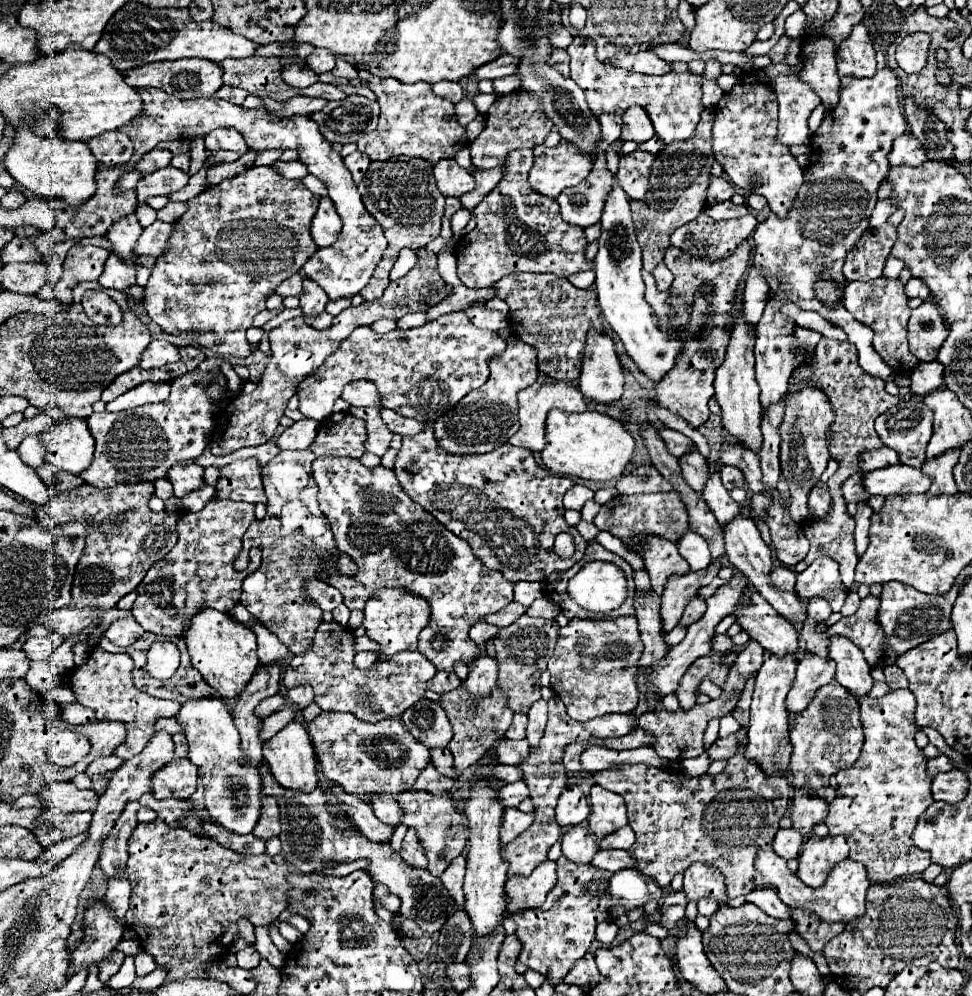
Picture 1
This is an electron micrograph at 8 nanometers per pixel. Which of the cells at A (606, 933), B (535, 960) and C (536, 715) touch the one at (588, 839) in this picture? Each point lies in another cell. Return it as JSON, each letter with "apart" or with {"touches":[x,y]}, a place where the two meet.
{"A":"apart","B":{"touches":[573,861]},"C":"apart"}

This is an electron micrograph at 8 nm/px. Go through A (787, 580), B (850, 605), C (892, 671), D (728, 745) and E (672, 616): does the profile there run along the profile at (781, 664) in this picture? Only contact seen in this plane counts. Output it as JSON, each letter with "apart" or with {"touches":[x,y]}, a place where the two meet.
{"A":"apart","B":"apart","C":"apart","D":{"touches":[747,737]},"E":"apart"}

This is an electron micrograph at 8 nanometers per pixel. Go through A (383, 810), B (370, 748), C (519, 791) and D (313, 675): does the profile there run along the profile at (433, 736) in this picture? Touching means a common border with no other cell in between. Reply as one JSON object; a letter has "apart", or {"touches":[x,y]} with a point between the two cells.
{"A":"apart","B":{"touches":[412,734]},"C":"apart","D":{"touches":[410,706]}}

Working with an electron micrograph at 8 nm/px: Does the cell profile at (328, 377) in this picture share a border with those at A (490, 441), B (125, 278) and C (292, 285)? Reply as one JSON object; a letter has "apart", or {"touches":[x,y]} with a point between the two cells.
{"A":{"touches":[473,389]},"B":"apart","C":"apart"}

